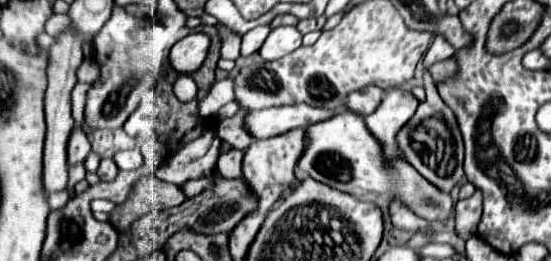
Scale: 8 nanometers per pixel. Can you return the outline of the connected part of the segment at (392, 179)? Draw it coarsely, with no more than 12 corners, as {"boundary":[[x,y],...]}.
{"boundary":[[357,113],[307,127],[295,167],[343,193],[363,189],[445,221],[451,195],[389,163]]}

